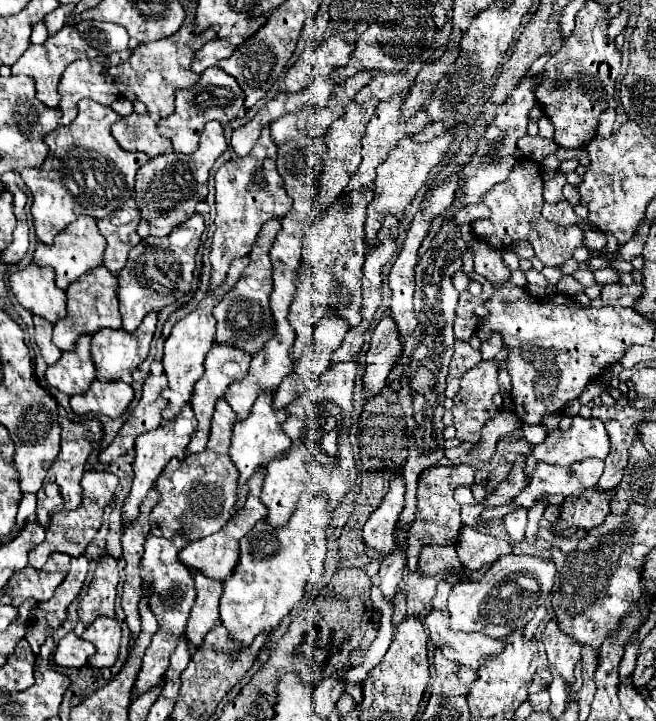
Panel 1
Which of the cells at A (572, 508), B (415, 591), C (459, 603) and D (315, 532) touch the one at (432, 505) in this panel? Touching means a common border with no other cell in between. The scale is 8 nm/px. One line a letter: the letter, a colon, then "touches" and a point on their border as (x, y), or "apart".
A: apart
B: touches (409, 570)
C: apart
D: apart

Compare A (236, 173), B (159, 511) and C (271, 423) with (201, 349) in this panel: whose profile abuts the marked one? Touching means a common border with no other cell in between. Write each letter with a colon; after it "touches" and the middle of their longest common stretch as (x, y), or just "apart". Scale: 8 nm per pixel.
A: touches (228, 269)
B: apart
C: apart

